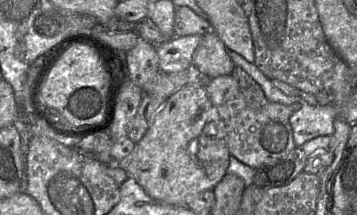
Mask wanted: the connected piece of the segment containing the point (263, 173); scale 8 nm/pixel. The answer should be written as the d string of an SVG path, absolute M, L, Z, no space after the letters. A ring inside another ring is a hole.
M320 136L296 147L285 157L254 169L253 185L271 189L289 184L304 172L310 156L320 150L329 150L330 145L330 136Z

